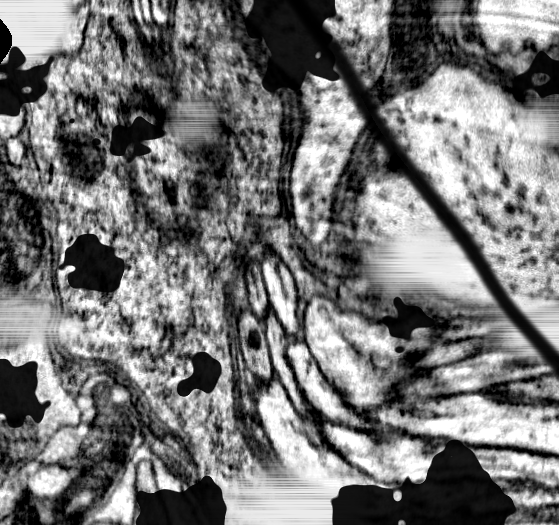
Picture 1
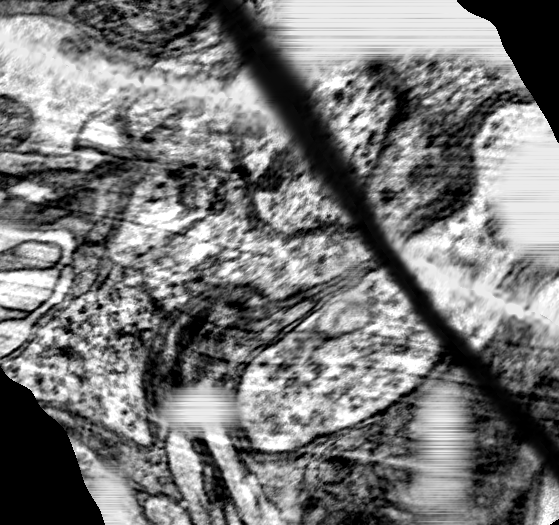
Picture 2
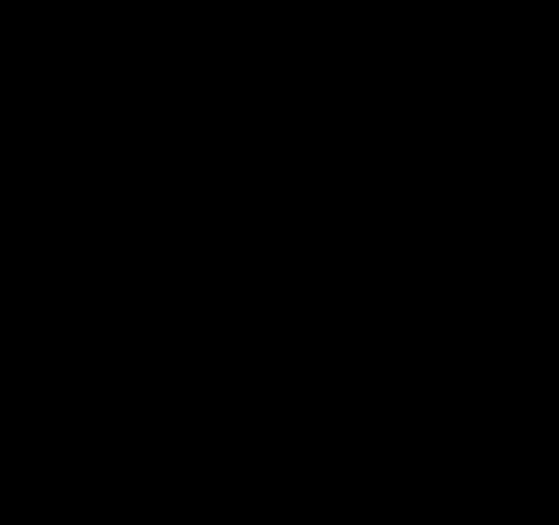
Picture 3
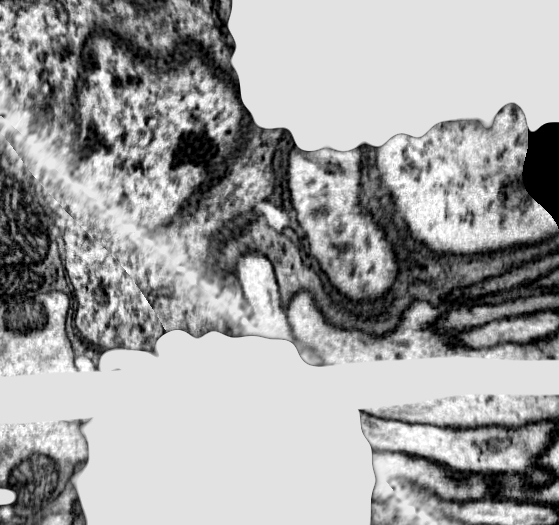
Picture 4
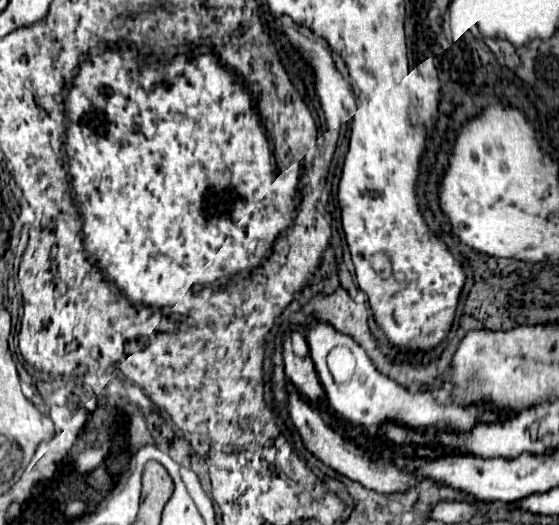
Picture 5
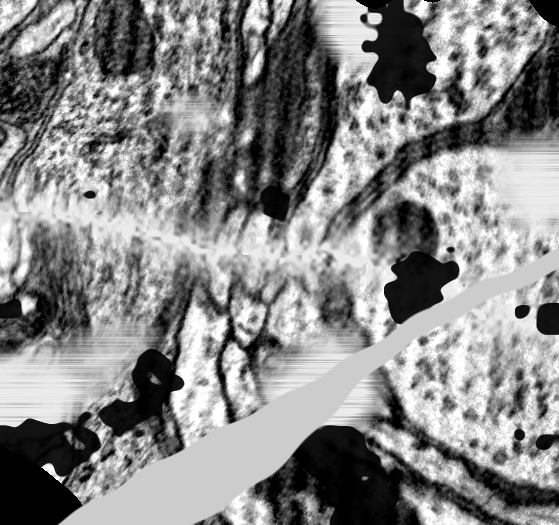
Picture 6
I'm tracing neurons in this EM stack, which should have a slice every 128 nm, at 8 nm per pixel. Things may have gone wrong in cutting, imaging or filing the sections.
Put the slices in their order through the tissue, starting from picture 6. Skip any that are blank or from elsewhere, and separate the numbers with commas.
6, 1, 4, 5, 2

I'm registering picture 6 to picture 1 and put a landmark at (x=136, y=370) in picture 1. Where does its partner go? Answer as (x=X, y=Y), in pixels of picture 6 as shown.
(x=90, y=245)

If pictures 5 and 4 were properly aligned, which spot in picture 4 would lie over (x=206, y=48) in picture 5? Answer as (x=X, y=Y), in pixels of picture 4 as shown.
(x=201, y=20)

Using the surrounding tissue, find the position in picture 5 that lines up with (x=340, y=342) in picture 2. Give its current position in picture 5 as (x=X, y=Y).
(x=400, y=274)

